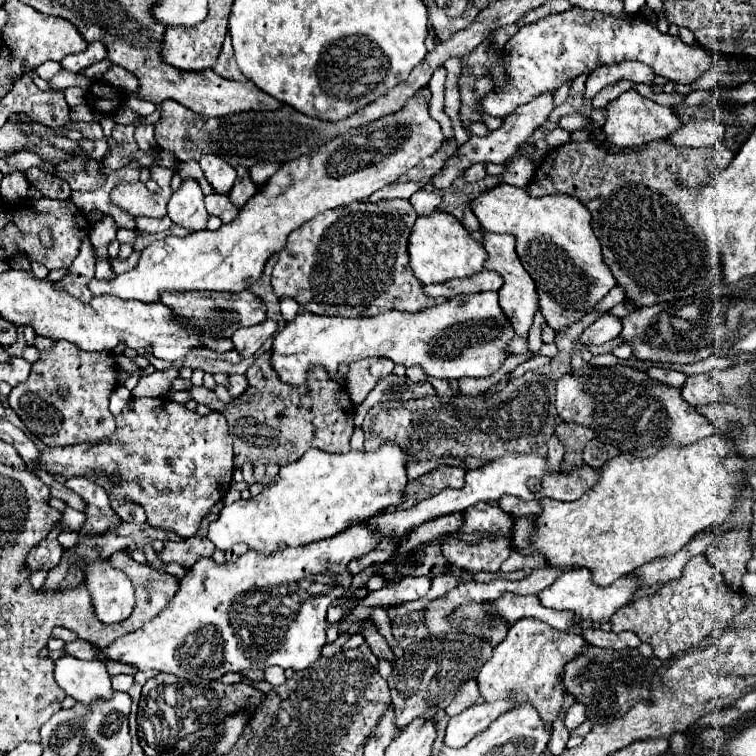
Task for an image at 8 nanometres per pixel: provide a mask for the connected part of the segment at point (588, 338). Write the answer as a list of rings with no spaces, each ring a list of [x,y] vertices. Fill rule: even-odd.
[[[601,313],[579,337],[583,345],[603,345],[611,339],[615,339],[621,333],[621,317],[615,317],[613,313]]]

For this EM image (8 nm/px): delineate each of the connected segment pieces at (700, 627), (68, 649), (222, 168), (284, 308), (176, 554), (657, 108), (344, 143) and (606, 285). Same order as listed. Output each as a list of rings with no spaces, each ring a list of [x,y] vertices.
[[[697,555],[685,565],[683,575],[679,579],[665,583],[653,595],[639,597],[637,601],[621,607],[613,615],[611,623],[613,631],[637,633],[639,639],[649,643],[653,647],[653,653],[661,661],[665,661],[673,653],[701,645],[701,641],[707,635],[725,629],[733,621],[735,613],[739,613],[741,609],[743,609],[741,595],[729,589],[723,575],[707,561],[705,555]]]
[[[77,639],[77,641],[65,645],[65,653],[73,655],[77,659],[95,659],[101,653],[101,649],[93,647],[93,643],[89,643],[85,639]]]
[[[203,155],[199,161],[201,169],[205,171],[205,177],[215,187],[217,193],[229,193],[235,183],[235,169],[229,167],[229,163],[217,159],[217,155]]]
[[[285,297],[285,299],[281,301],[281,315],[283,315],[283,319],[285,319],[287,323],[297,315],[297,311],[299,311],[299,303],[297,303],[293,297]]]
[[[209,519],[203,521],[203,525],[195,537],[189,537],[183,541],[165,541],[163,549],[157,553],[159,561],[177,563],[185,569],[191,569],[193,563],[197,563],[197,559],[211,557],[215,547],[207,539],[207,525],[209,525]]]
[[[629,89],[607,105],[607,121],[603,125],[603,131],[607,135],[607,141],[611,141],[617,147],[637,147],[659,137],[669,137],[681,125],[681,117],[673,111],[673,107],[659,105],[653,99],[639,95],[635,89]]]
[[[415,95],[401,111],[347,131],[315,151],[285,163],[259,187],[233,223],[221,225],[217,231],[205,229],[189,233],[187,237],[169,235],[161,241],[153,241],[141,251],[137,267],[115,275],[111,281],[93,279],[89,291],[95,297],[113,295],[125,301],[133,299],[143,303],[161,301],[163,291],[243,291],[259,279],[269,255],[285,247],[291,231],[327,209],[351,201],[365,201],[371,193],[393,183],[405,171],[433,155],[443,141],[441,127],[431,119],[427,103]]]
[[[497,185],[487,189],[479,197],[471,201],[473,213],[479,219],[479,225],[491,233],[509,233],[517,237],[517,255],[533,277],[539,295],[539,307],[549,327],[557,333],[565,331],[573,323],[577,323],[589,309],[603,301],[603,297],[615,287],[613,273],[603,261],[601,243],[591,229],[591,215],[587,207],[569,195],[547,195],[547,197],[529,197],[525,189],[517,189],[513,185]]]

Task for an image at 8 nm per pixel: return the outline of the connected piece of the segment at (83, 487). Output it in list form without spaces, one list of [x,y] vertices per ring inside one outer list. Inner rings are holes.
[[[73,477],[73,479],[67,479],[65,485],[79,493],[85,503],[89,505],[87,509],[87,521],[85,525],[81,527],[79,531],[79,537],[76,545],[78,545],[85,536],[99,535],[115,525],[119,525],[119,521],[113,517],[113,509],[109,505],[109,497],[105,493],[103,487],[97,487],[97,483],[93,483],[91,479],[85,479],[85,477]]]

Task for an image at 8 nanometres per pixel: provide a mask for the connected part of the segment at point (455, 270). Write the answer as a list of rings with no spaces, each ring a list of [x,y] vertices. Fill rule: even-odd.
[[[433,213],[419,217],[409,237],[409,257],[417,279],[423,283],[445,283],[455,277],[471,277],[485,269],[485,249],[467,229],[449,213]]]

